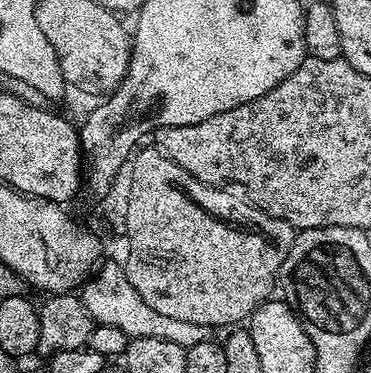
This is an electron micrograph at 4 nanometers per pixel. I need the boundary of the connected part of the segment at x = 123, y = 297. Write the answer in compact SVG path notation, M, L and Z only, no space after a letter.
M89 278L78 291L82 305L86 305L90 317L96 323L114 325L125 331L129 337L137 335L162 337L166 341L174 341L174 345L182 345L185 349L198 345L198 341L209 338L210 331L207 327L193 325L190 321L177 321L176 318L165 317L162 313L154 313L154 309L150 309L150 305L146 305L146 301L138 297L134 285L130 285L127 278L96 278Z

